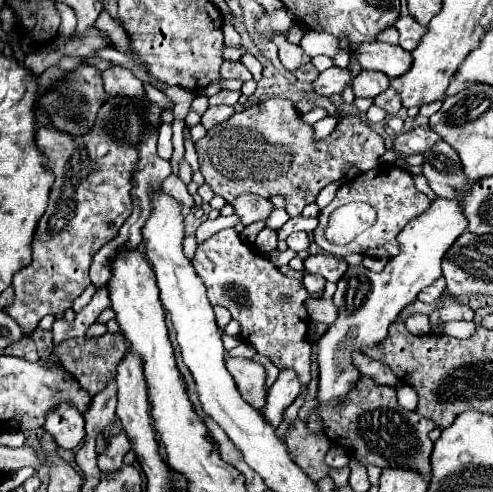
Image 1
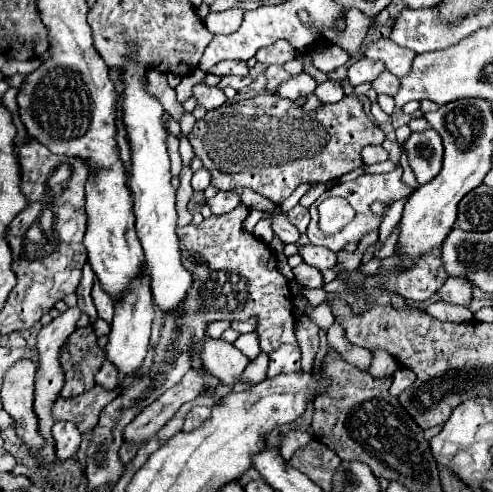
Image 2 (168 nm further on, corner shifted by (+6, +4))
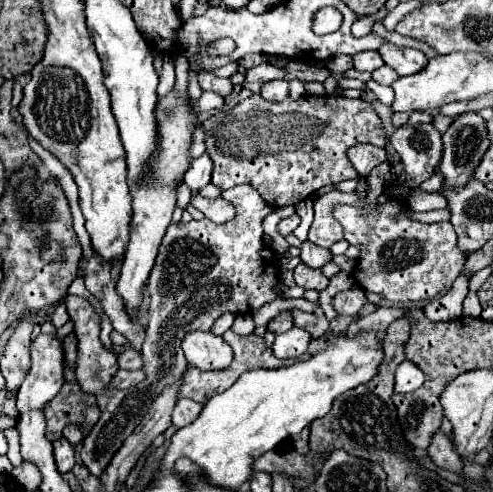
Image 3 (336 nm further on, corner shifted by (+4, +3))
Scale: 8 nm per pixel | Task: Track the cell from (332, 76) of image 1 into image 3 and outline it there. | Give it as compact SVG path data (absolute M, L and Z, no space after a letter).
M272 80L272 82L262 84L260 96L264 100L272 100L272 102L286 100L288 98L288 80Z

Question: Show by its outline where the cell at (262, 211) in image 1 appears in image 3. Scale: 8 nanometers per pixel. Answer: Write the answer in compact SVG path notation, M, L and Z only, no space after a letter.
M196 196L192 198L190 202L196 210L200 210L208 220L216 222L216 224L222 224L222 222L228 222L232 220L234 216L234 206L224 200L224 198L216 198L216 200L208 200L208 198L202 198L202 196Z

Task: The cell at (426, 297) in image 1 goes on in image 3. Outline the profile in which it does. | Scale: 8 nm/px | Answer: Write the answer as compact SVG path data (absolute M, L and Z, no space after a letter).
M358 182L358 204L334 208L334 218L344 228L344 240L360 246L362 252L352 272L354 282L366 290L380 294L390 302L422 302L434 298L440 290L452 288L456 276L464 270L466 256L456 246L456 232L450 222L424 224L406 216L406 202L386 198L366 212L368 182Z

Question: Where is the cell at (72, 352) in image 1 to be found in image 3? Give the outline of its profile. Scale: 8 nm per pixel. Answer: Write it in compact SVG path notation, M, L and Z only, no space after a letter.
M70 334L70 336L66 336L62 340L62 350L64 350L64 384L62 384L60 392L54 396L54 400L50 400L46 404L46 408L44 408L44 416L46 416L46 438L52 440L52 442L62 436L62 430L68 424L82 426L82 434L88 436L88 432L92 430L92 426L100 418L100 408L98 408L94 396L84 394L80 390L80 386L76 384L76 376L74 376L74 368L76 368L76 346L78 346L78 340L76 340L74 334Z

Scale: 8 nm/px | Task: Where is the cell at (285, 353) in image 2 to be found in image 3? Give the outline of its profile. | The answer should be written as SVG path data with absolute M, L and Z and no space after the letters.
M290 328L290 332L282 332L282 336L276 336L274 340L274 354L278 358L298 358L306 352L310 344L310 334L302 328Z

